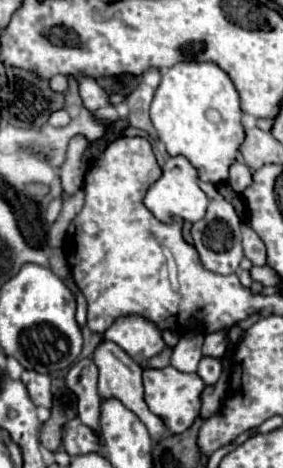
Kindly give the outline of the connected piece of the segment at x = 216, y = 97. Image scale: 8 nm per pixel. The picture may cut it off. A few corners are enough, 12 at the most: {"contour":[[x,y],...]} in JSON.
{"contour":[[213,62],[169,68],[151,122],[169,154],[223,184],[245,140]]}

